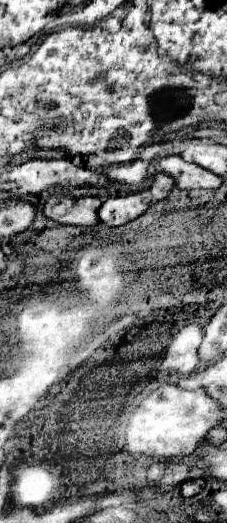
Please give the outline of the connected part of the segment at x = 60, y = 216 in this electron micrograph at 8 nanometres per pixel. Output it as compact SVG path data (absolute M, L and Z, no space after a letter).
M50 197L44 205L44 215L60 225L78 225L78 227L96 227L98 209L102 205L100 197Z

